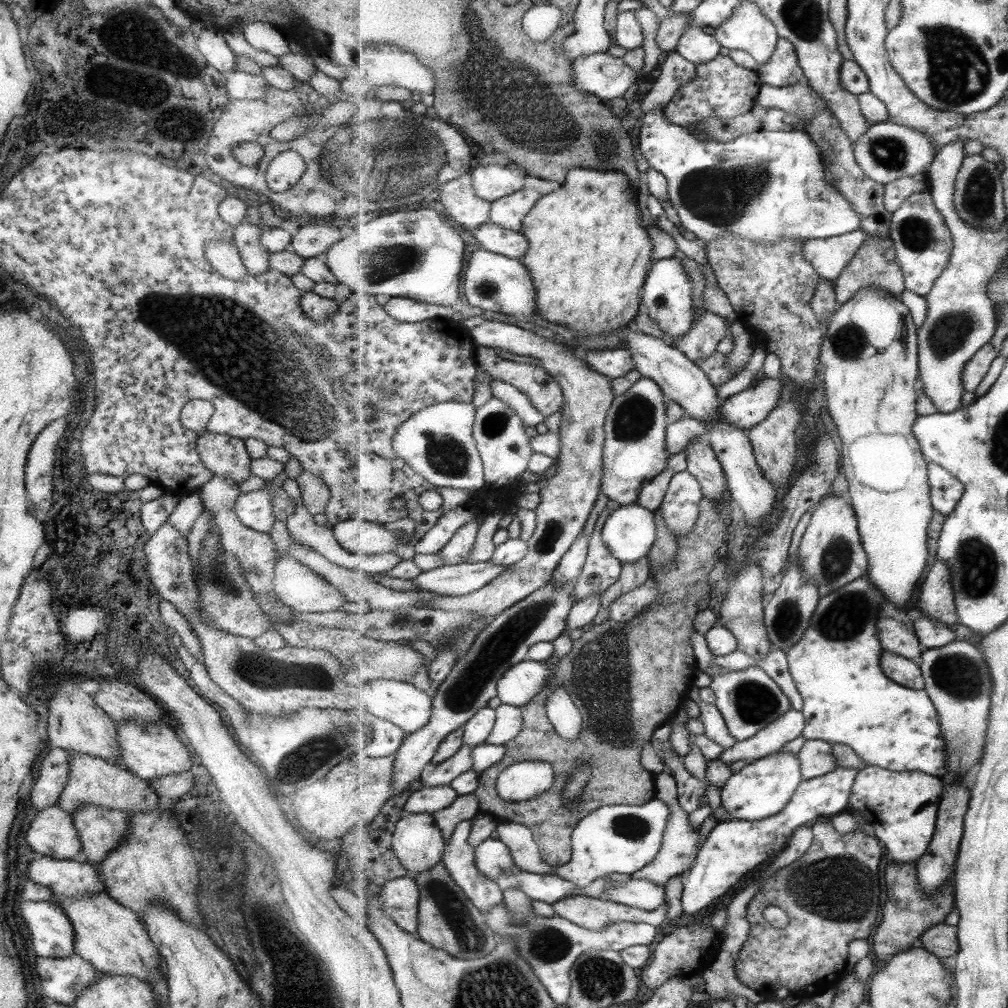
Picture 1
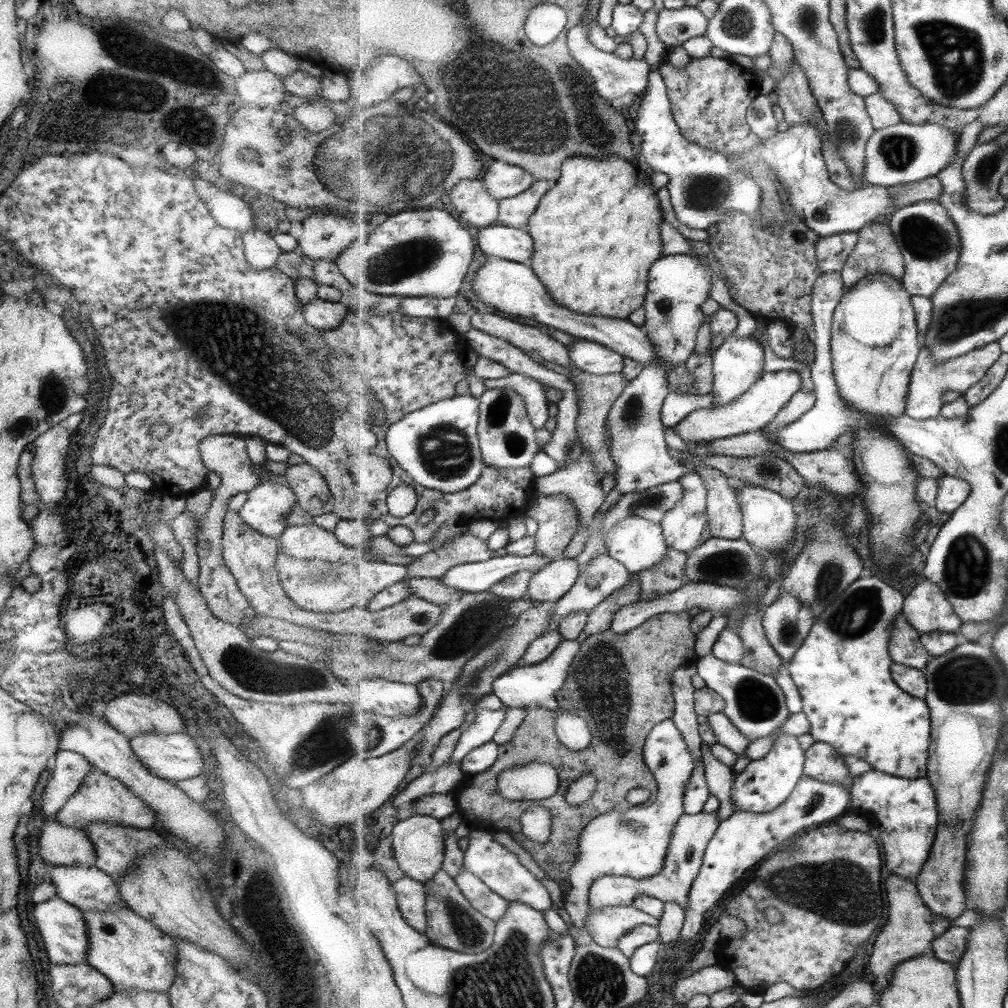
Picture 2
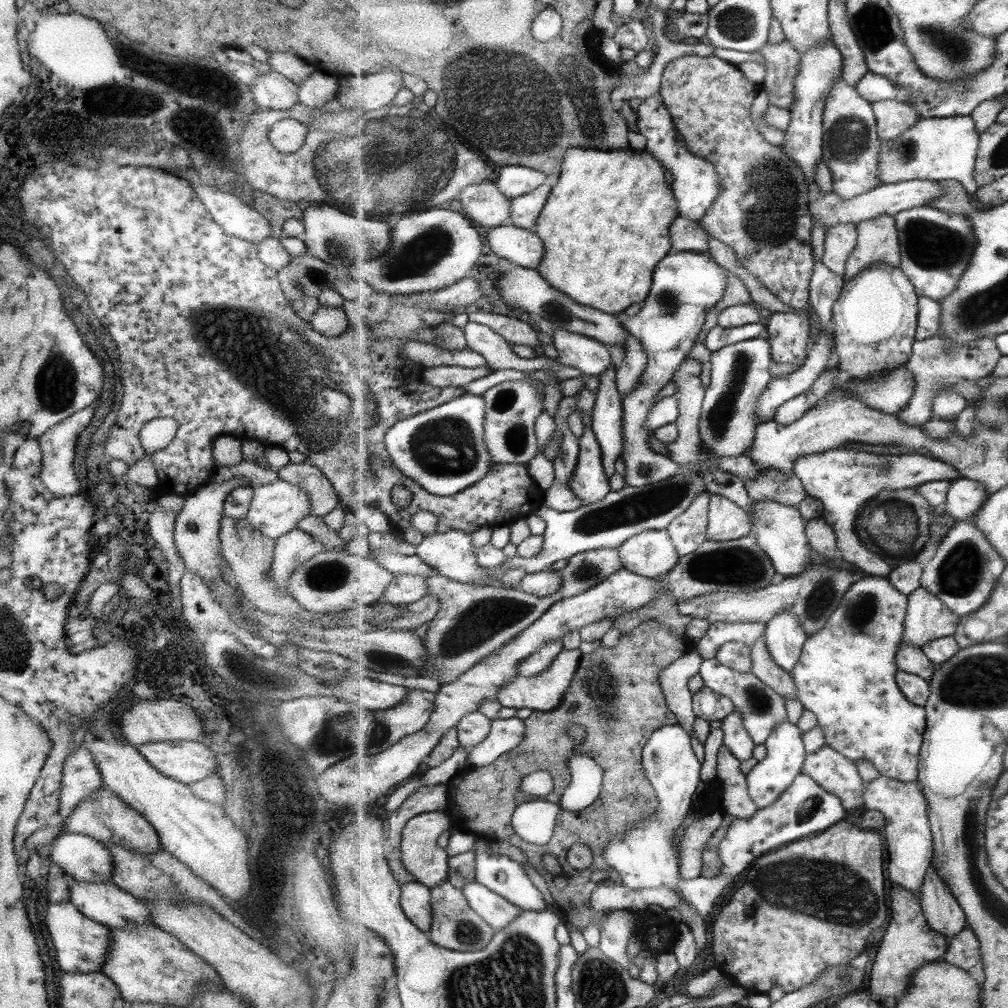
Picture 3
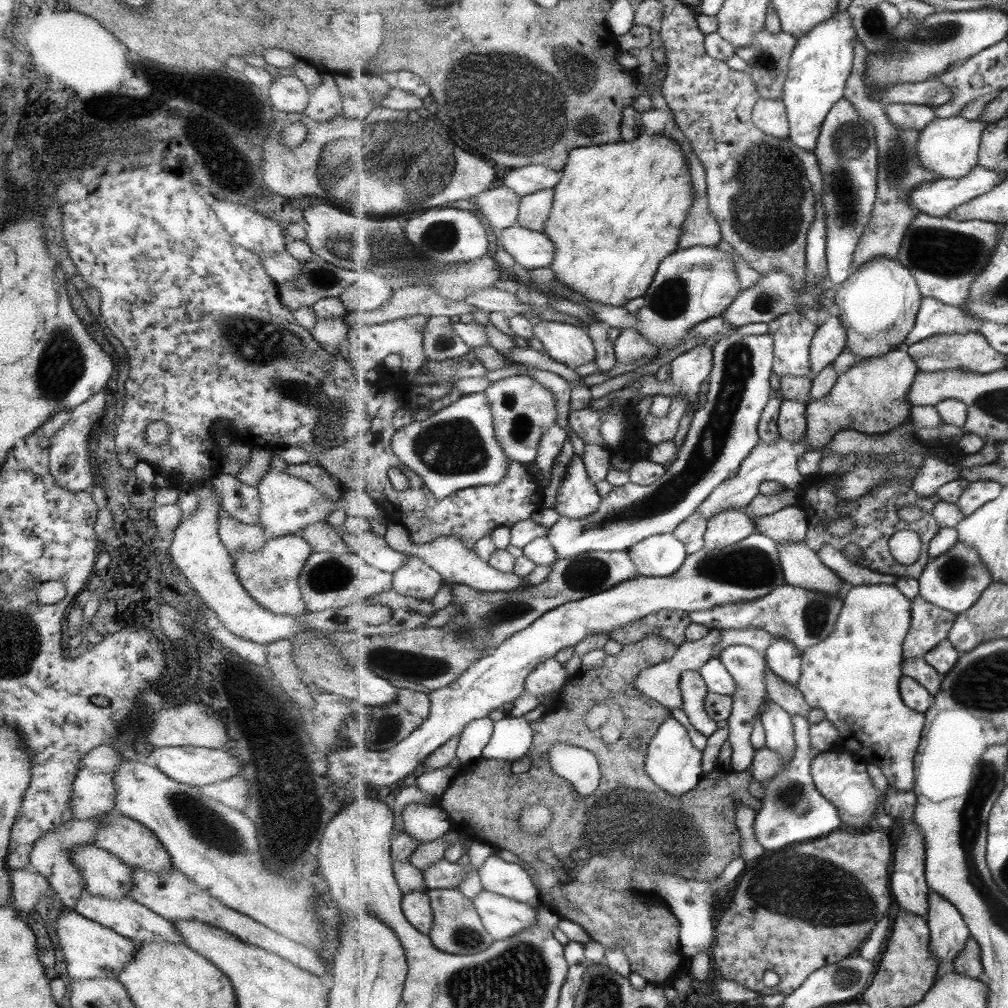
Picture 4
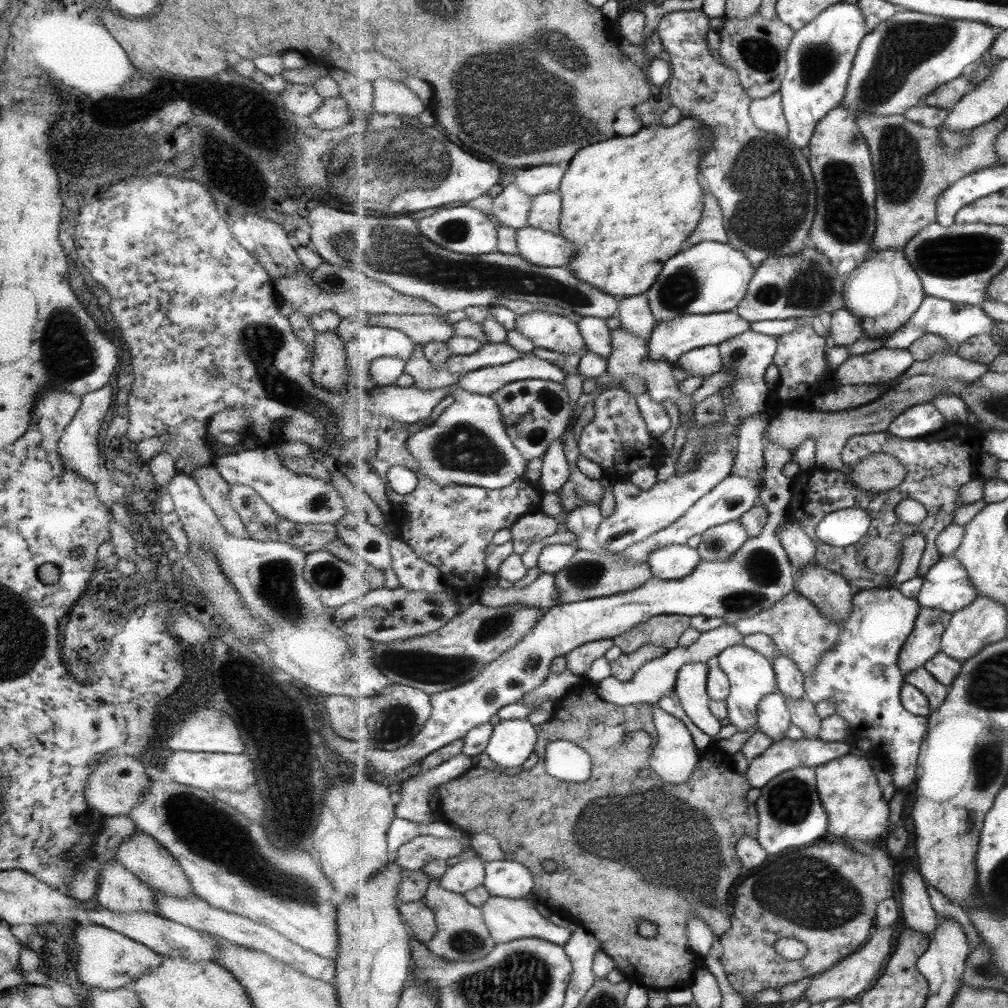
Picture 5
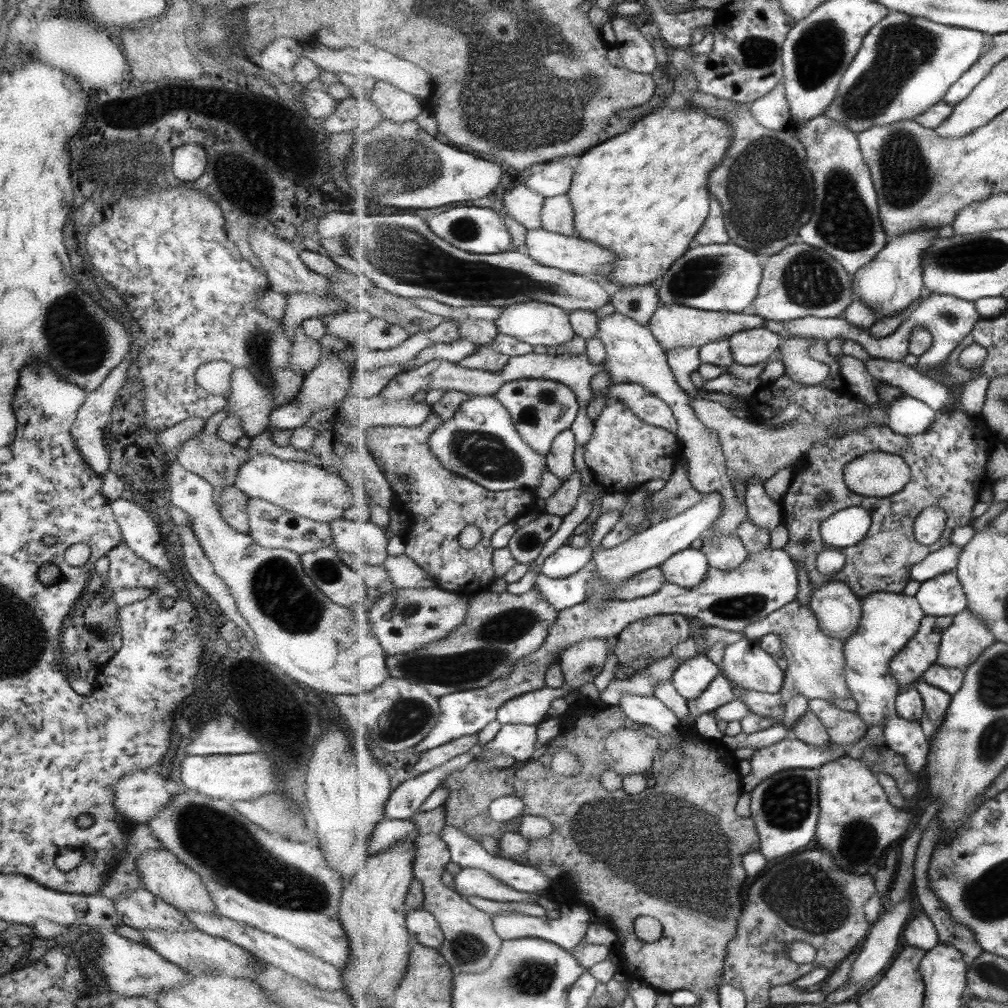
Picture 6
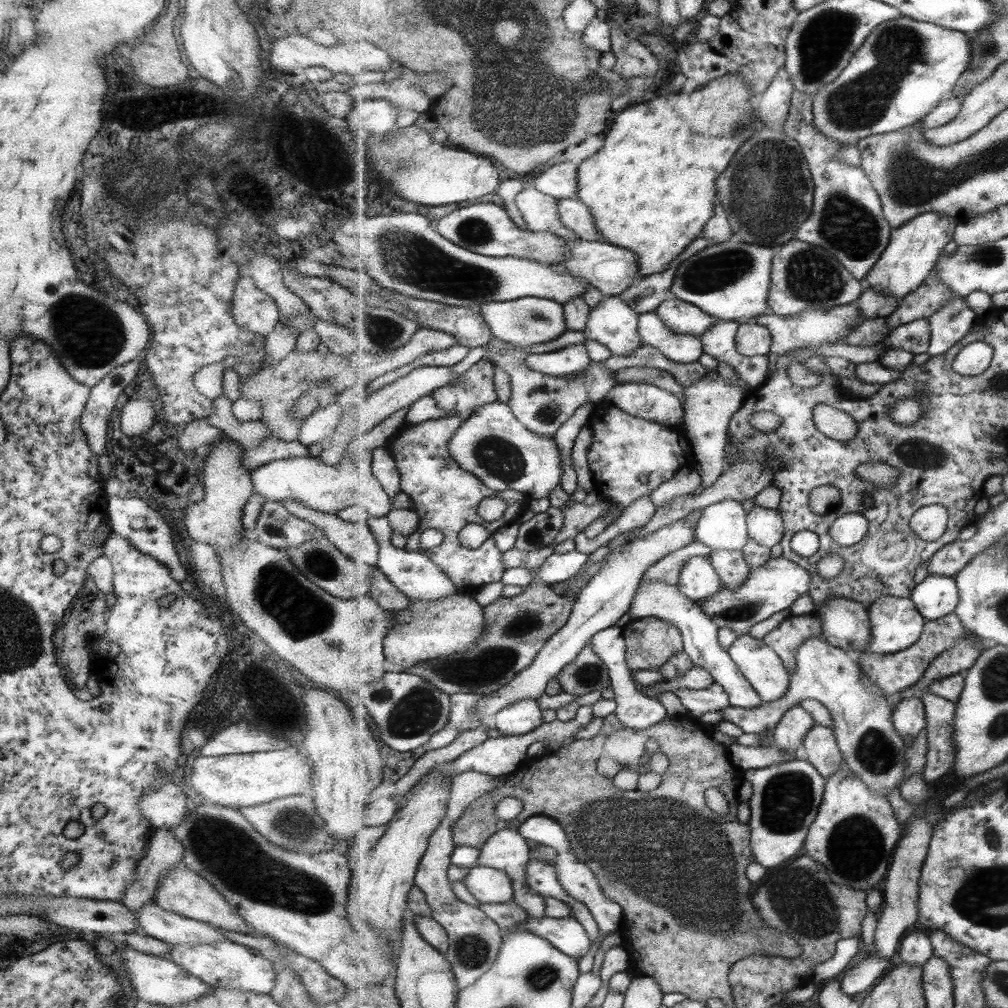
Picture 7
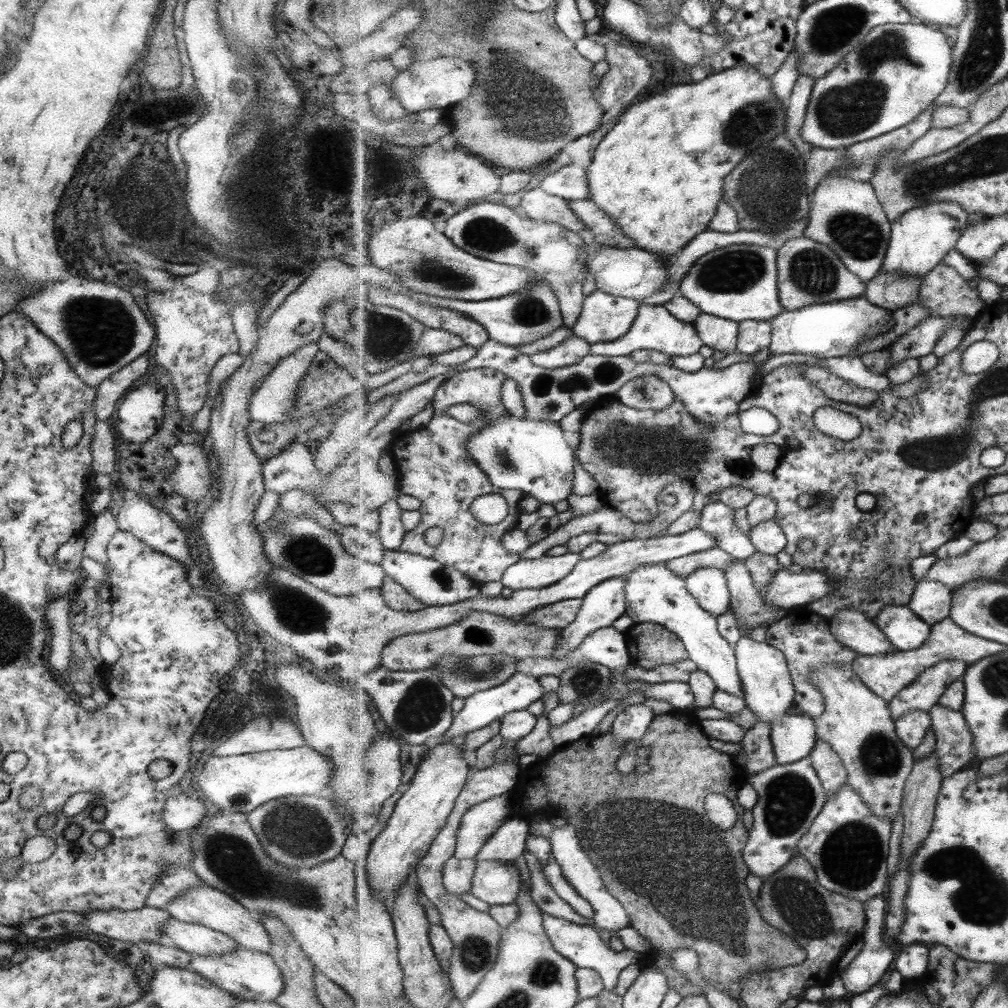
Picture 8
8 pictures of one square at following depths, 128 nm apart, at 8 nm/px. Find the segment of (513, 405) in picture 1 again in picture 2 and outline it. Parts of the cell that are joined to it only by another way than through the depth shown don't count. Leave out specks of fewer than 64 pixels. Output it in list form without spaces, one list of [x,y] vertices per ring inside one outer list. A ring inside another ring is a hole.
[[[513,373],[499,380],[484,380],[487,389],[513,388],[517,390],[527,406],[527,412],[538,429],[544,429],[549,422],[549,400],[545,396],[545,388],[539,380],[529,376]]]

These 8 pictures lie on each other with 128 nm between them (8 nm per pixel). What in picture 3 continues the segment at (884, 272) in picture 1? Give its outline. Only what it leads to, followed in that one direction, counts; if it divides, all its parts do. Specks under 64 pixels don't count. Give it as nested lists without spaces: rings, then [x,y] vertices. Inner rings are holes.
[[[879,215],[858,224],[858,246],[847,261],[845,278],[855,278],[875,263],[901,266],[902,245],[896,215]]]

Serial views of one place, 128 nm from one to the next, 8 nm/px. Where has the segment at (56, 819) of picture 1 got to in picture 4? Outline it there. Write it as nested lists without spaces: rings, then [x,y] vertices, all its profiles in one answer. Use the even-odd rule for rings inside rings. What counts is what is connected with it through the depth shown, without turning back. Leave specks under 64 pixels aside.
[[[93,845],[75,847],[70,859],[83,878],[84,890],[91,896],[102,896],[113,900],[128,896],[131,872],[110,852]]]

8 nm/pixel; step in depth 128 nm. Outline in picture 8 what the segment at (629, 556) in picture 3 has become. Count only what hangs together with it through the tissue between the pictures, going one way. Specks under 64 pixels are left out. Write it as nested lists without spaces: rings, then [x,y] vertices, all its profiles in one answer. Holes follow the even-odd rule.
[[[699,568],[687,577],[687,588],[703,609],[715,617],[732,609],[726,572],[718,568]]]

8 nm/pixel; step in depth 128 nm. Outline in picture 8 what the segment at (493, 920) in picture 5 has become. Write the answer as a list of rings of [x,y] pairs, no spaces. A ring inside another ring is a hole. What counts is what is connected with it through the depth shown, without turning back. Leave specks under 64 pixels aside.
[[[543,913],[544,927],[547,936],[550,937],[555,950],[574,961],[578,968],[586,968],[597,971],[604,980],[605,989],[613,991],[617,986],[621,972],[632,964],[641,964],[643,955],[632,949],[623,952],[615,952],[607,942],[603,942],[599,929],[594,925],[575,924],[570,920]]]

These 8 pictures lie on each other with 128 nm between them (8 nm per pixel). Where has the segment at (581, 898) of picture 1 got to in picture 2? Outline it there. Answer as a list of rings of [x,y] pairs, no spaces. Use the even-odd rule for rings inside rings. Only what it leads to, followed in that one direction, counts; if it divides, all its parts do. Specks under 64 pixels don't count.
[[[590,906],[586,928],[595,943],[603,948],[617,948],[619,941],[637,926],[659,926],[660,919],[633,906],[604,906],[594,910]]]

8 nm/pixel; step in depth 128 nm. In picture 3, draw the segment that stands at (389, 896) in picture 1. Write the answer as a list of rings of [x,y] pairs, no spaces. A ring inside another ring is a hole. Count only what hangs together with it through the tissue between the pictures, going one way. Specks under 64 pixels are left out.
[[[418,881],[402,886],[402,907],[418,927],[428,933],[434,923],[432,888]]]

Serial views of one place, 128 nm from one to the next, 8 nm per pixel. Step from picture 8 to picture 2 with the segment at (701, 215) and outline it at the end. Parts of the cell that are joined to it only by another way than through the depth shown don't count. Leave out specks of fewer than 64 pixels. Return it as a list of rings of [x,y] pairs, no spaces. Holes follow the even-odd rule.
[[[575,156],[563,163],[561,178],[543,197],[538,211],[531,217],[529,226],[526,228],[535,239],[536,251],[534,252],[531,266],[537,276],[543,281],[543,284],[546,284],[551,296],[554,296],[559,304],[584,315],[604,316],[621,320],[627,320],[638,308],[643,308],[648,293],[651,267],[664,256],[662,237],[663,208],[661,208],[661,200],[657,196],[657,189],[652,183],[651,176],[648,176],[647,170],[648,168],[643,165],[639,166],[636,162],[631,162],[618,156],[612,156],[605,160]]]

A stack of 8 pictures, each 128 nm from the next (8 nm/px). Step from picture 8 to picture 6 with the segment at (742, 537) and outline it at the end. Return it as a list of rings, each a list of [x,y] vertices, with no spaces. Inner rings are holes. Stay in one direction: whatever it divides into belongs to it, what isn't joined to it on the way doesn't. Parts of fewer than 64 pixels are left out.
[[[615,311],[601,319],[601,332],[598,338],[606,347],[605,371],[611,377],[612,382],[607,388],[595,392],[595,397],[607,398],[609,390],[617,384],[637,383],[645,386],[647,390],[651,390],[655,396],[669,404],[679,423],[679,430],[676,435],[681,442],[680,455],[687,458],[690,464],[688,470],[690,483],[695,490],[703,494],[719,491],[723,500],[722,515],[714,522],[713,527],[709,527],[702,534],[701,539],[705,541],[714,534],[737,532],[738,528],[748,519],[748,511],[747,506],[741,504],[734,494],[735,486],[731,484],[731,479],[727,473],[727,461],[725,461],[718,432],[708,428],[706,423],[695,415],[695,409],[691,408],[691,396],[687,395],[687,391],[676,381],[677,379],[669,367],[666,352],[652,334],[650,326],[641,326],[633,318]]]

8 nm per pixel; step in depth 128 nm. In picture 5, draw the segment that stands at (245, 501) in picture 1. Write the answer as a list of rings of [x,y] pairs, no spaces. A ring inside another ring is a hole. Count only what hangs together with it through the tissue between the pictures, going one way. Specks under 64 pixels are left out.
[[[223,430],[215,435],[215,440],[228,446],[238,447],[235,452],[216,457],[212,466],[228,484],[239,483],[252,488],[275,512],[277,517],[298,523],[335,524],[346,513],[340,492],[330,481],[307,474],[295,474],[281,464],[275,446],[239,447],[244,435],[233,430]]]

